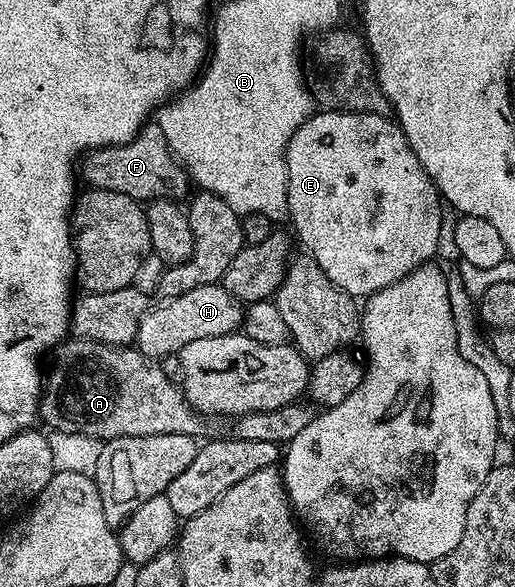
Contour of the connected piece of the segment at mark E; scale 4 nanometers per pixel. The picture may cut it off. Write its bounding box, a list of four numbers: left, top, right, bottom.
[286,110,442,300]

